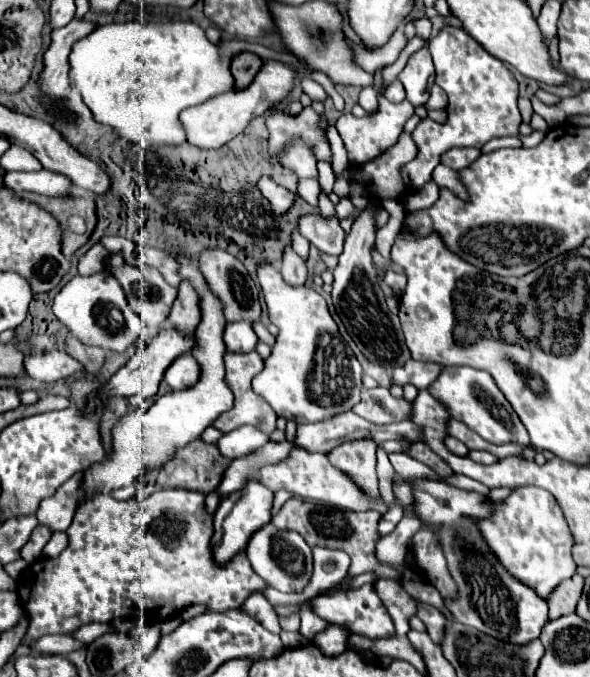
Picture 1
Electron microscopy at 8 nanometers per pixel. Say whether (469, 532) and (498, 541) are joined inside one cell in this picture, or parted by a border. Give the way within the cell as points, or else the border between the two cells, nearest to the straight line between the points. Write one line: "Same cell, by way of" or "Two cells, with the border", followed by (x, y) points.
Two cells, with the border (494, 510), (492, 516), (479, 523), (479, 527), (496, 558), (508, 569), (508, 572), (511, 572), (516, 577)

